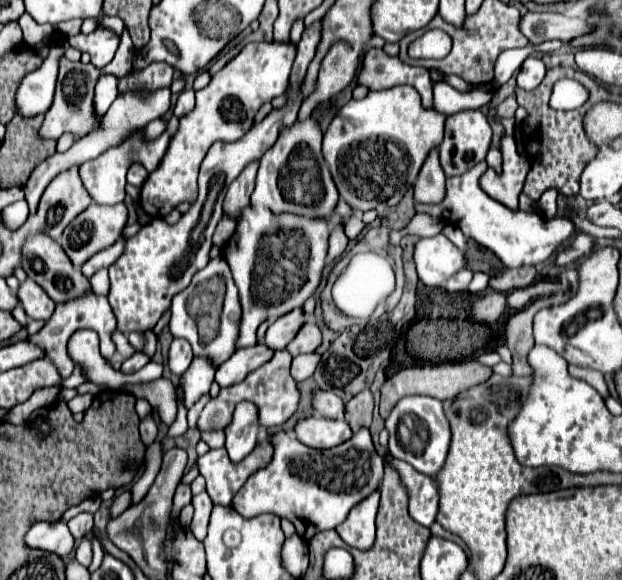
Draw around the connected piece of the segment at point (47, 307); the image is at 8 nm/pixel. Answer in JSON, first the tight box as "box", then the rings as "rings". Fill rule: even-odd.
{"box":[17,278,55,320],"rings":[[[29,278],[25,282],[21,282],[21,286],[17,290],[17,298],[19,298],[19,304],[23,306],[25,314],[33,320],[49,320],[55,310],[55,302],[45,294],[45,290],[41,286],[37,286],[37,282],[33,282]]]}

